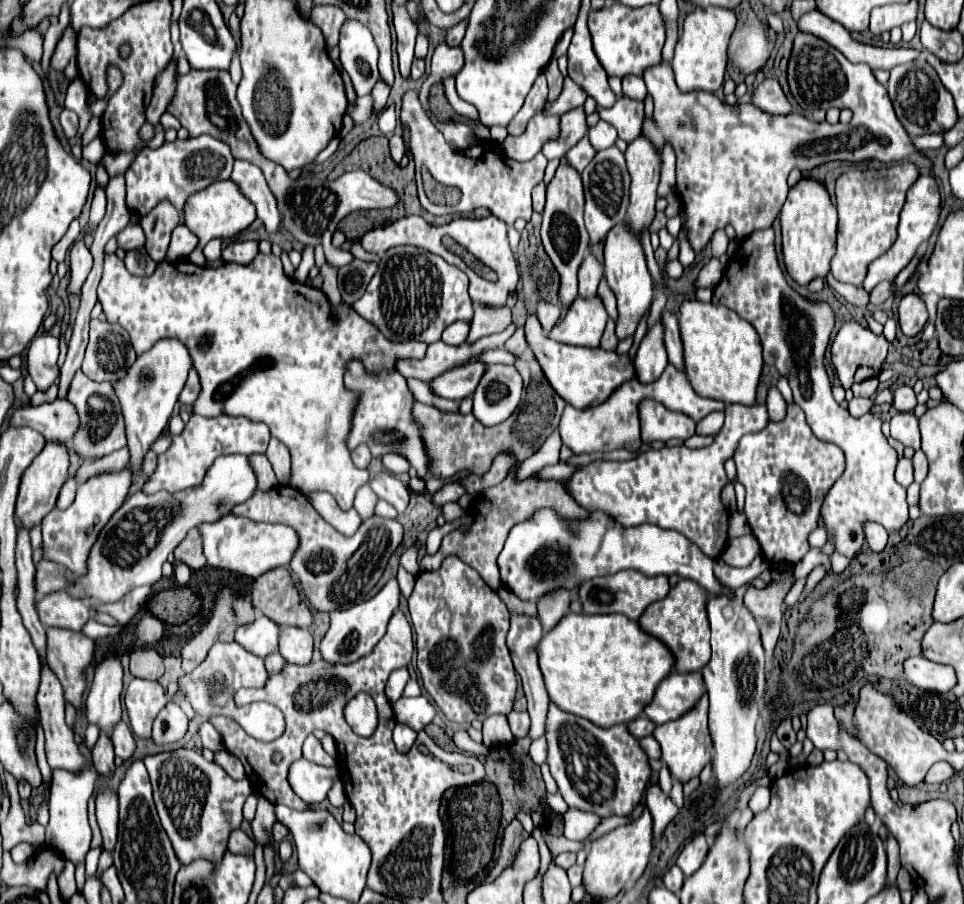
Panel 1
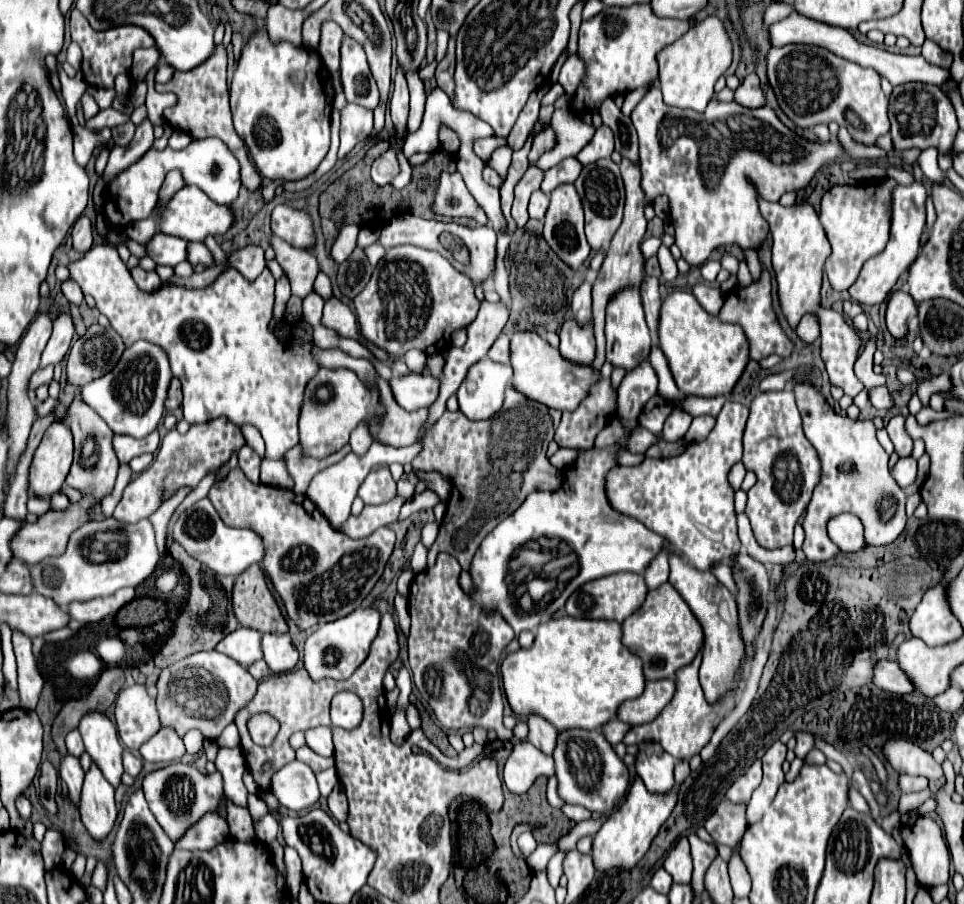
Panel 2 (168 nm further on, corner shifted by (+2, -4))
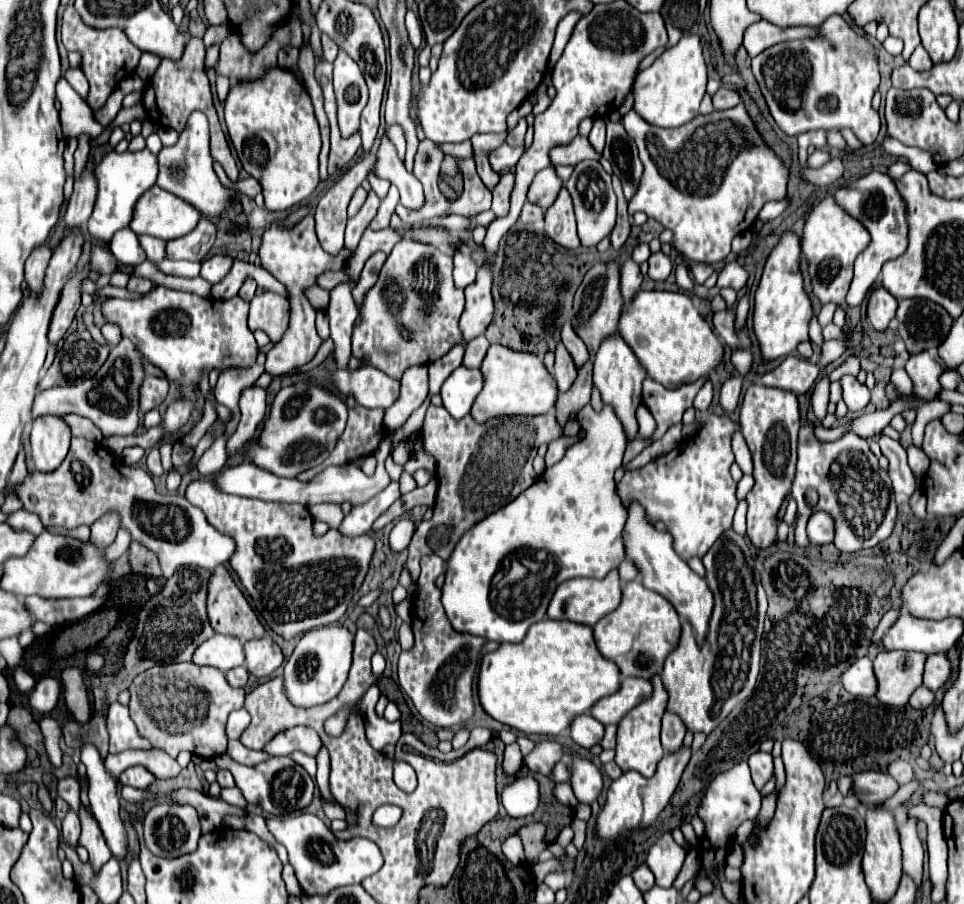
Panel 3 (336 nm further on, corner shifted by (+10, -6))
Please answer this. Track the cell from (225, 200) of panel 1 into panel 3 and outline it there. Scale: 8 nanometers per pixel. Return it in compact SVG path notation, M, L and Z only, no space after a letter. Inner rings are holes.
M154 185L136 201L130 229L136 235L152 235L170 241L190 233L200 217L202 215L192 205Z

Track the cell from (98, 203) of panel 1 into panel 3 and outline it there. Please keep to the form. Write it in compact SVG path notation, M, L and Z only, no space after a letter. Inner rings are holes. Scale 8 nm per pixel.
M62 79L56 87L58 101L62 103L60 109L60 121L62 121L62 132L66 139L81 134L88 134L96 139L102 133L102 125L94 119L94 111L90 105L70 87L66 79Z

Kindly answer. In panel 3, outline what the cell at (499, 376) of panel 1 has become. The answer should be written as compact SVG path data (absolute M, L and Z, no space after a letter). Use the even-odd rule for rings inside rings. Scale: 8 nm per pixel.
M460 365L442 383L442 389L440 389L442 405L454 419L462 419L464 415L470 413L470 405L480 391L482 391L480 369L464 369Z

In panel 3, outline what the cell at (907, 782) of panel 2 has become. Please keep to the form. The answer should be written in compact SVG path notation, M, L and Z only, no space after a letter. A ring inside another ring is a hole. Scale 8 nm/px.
M862 771L862 773L852 775L850 789L854 791L854 797L860 805L874 805L892 797L898 789L898 783L886 773Z

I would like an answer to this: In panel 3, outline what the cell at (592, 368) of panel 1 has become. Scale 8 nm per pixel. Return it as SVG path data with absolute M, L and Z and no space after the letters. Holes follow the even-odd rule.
M490 345L482 365L484 387L482 393L474 399L470 415L478 423L486 423L494 417L514 417L514 415L542 415L554 409L558 389L554 385L552 373L546 371L542 359L528 353L514 353L500 345Z

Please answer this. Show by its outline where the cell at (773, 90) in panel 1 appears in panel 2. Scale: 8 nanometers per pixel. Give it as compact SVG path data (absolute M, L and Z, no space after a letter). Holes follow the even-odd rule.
M750 73L746 77L746 81L740 83L740 87L736 89L734 101L740 103L740 105L744 105L744 107L750 107L750 109L766 105L766 95L760 89L760 79L758 79L756 73Z

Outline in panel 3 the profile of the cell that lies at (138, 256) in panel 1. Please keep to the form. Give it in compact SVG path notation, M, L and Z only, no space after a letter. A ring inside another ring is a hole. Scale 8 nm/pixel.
M132 277L132 279L128 281L128 291L132 291L132 293L144 295L144 293L148 293L152 287L154 287L154 283L152 283L150 279L144 279L144 277Z

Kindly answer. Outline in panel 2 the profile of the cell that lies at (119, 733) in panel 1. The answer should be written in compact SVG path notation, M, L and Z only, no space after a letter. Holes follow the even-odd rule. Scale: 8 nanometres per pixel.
M124 749L122 759L124 759L124 771L126 771L128 775L136 777L136 775L140 773L140 769L142 769L142 761L140 761L138 757L134 757L134 755L132 755L128 749Z

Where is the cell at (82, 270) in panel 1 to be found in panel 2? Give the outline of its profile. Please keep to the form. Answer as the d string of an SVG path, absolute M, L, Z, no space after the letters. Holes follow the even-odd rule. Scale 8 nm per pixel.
M80 217L74 227L72 227L72 241L74 241L74 251L84 253L92 247L92 227L90 227L90 219L88 217Z

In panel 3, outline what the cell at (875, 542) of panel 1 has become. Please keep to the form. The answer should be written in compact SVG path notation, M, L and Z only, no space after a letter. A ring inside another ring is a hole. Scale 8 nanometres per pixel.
M814 513L810 519L808 519L808 537L810 537L810 543L814 545L824 545L824 543L830 543L832 537L834 537L834 523L832 523L832 517L828 513Z

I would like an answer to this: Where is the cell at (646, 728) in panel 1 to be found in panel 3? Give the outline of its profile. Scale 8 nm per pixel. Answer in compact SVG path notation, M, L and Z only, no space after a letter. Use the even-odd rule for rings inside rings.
M588 713L574 717L570 723L572 741L584 749L596 745L602 739L602 733L604 733L604 725L600 721L594 721L594 717L590 717Z

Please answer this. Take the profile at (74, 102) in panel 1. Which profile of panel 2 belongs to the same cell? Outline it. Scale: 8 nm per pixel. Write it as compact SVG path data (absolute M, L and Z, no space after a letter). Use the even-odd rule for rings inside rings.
M109 107L99 111L98 115L94 115L92 119L86 119L86 127L88 129L113 128L125 124L129 119L128 115L115 110L113 107Z

